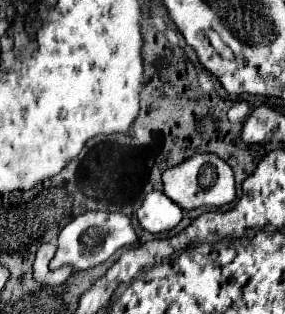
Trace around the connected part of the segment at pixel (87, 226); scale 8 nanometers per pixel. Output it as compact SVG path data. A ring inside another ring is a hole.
M87 211L75 217L65 229L59 233L59 249L51 261L51 269L61 265L73 265L75 271L85 271L93 265L107 261L117 249L129 247L137 241L137 233L131 225L131 217L123 217L123 213L107 213L107 211Z

